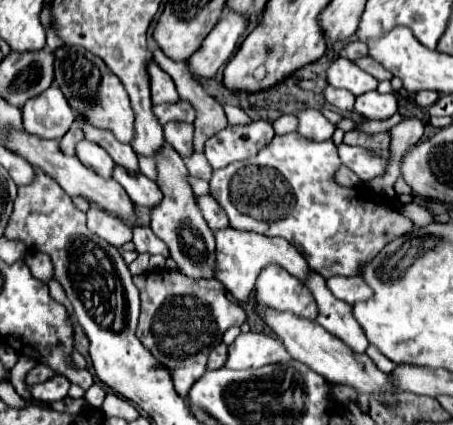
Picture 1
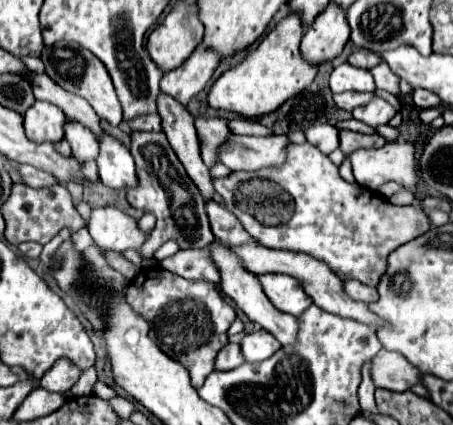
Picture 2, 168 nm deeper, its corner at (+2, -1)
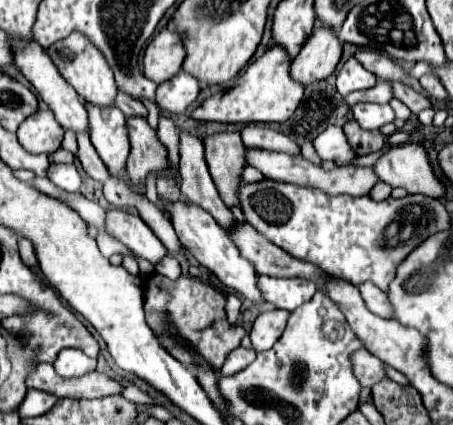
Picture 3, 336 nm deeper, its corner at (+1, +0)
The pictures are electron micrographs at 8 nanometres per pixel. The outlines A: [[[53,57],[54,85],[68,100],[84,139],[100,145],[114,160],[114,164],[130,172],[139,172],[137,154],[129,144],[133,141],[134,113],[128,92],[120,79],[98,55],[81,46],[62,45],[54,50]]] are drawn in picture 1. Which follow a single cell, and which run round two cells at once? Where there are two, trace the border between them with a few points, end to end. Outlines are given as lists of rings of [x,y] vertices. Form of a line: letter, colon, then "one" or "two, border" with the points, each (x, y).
A: two, border (76, 115), (80, 115), (88, 123), (107, 128), (120, 141), (128, 144)

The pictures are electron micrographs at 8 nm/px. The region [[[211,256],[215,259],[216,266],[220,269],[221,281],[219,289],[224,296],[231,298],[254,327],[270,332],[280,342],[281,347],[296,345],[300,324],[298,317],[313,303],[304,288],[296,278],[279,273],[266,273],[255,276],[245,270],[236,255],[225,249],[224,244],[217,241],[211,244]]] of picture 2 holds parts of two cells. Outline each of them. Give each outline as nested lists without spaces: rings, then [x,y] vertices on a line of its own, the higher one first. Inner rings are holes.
[[[217,241],[211,244],[211,256],[215,259],[216,266],[220,269],[221,281],[219,289],[224,296],[231,298],[236,304],[237,310],[240,310],[247,318],[250,324],[258,324],[254,327],[261,328],[270,332],[280,342],[281,347],[296,345],[300,324],[298,317],[285,314],[276,309],[272,302],[268,301],[266,294],[262,290],[262,285],[255,274],[250,274],[244,266],[238,261],[236,255],[225,249],[224,244],[218,244]]]
[[[279,273],[260,274],[258,281],[268,301],[280,312],[300,317],[313,303],[296,278]]]

